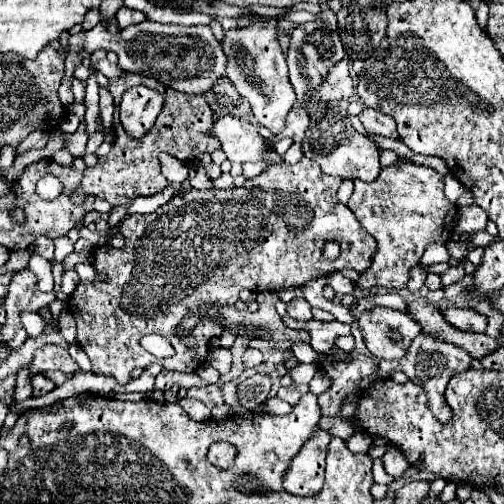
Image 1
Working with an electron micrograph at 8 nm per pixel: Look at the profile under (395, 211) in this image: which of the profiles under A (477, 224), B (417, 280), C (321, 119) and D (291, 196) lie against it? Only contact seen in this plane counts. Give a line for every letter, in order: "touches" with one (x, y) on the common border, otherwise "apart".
A: touches (456, 220)
B: touches (410, 271)
C: touches (369, 181)
D: touches (367, 232)

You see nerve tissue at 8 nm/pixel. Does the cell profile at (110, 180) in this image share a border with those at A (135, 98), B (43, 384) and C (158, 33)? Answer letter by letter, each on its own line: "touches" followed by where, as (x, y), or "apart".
A: touches (155, 119)
B: apart
C: touches (163, 83)

